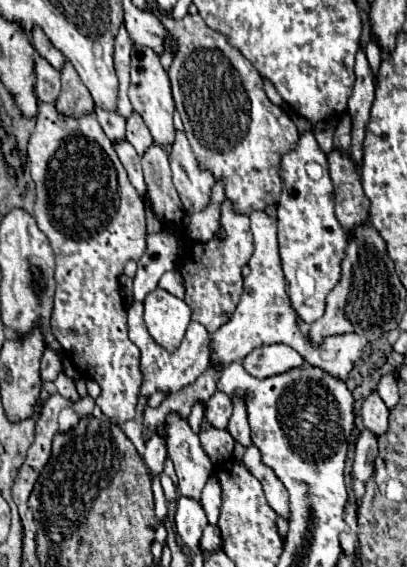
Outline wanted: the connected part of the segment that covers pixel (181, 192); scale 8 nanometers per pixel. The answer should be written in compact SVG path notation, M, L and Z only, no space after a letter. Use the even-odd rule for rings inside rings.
M176 130L176 140L170 144L170 168L174 188L188 212L200 212L210 202L214 176L204 170L194 156L194 150L182 130Z

